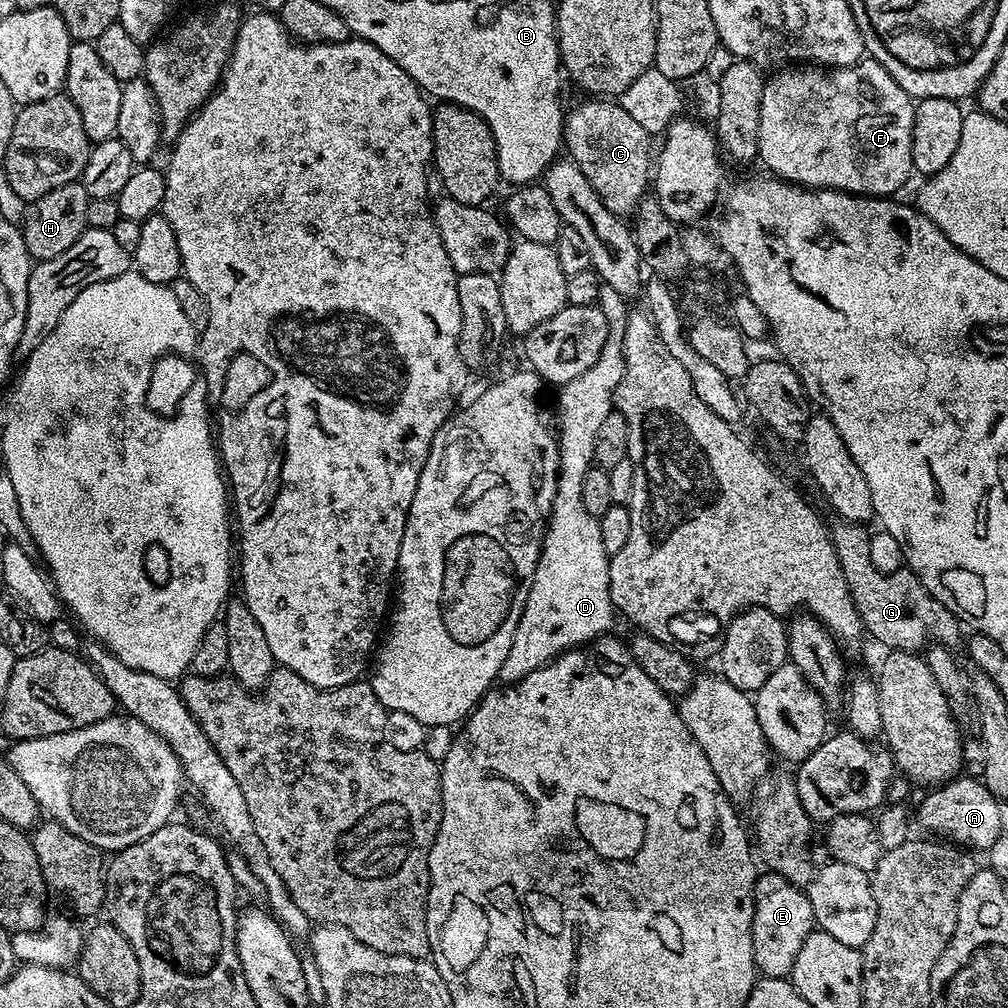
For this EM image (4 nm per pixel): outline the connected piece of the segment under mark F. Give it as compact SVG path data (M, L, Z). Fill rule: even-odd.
M862 58L857 64L851 64L845 68L829 68L820 66L788 66L783 70L776 70L773 76L767 77L764 89L762 90L762 106L760 107L760 121L758 122L758 160L768 167L767 171L771 175L778 176L782 180L789 180L791 184L799 184L806 188L829 188L830 190L838 190L839 192L853 192L855 196L879 196L881 198L892 198L897 195L896 191L907 182L911 176L914 176L912 167L912 131L914 130L914 114L916 113L916 104L913 97L906 94L906 90L902 90L902 86L898 86L898 82L894 82L894 78L890 78L890 74L874 59Z

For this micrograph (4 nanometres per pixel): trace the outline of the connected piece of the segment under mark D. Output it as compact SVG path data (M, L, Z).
M601 284L598 307L602 314L606 314L608 323L606 346L602 346L602 354L598 354L598 362L594 362L590 370L559 389L560 401L554 412L558 417L560 485L556 487L552 513L548 515L548 526L544 529L544 542L534 570L532 589L530 594L526 594L522 618L518 622L518 630L514 630L514 642L510 642L510 654L506 654L506 662L502 662L499 679L504 682L520 680L563 652L589 644L591 640L613 631L610 558L606 554L606 546L602 546L600 521L588 513L582 502L582 478L586 478L594 464L594 434L598 434L598 426L602 426L606 414L614 411L614 397L622 371L626 318L630 311L628 304L629 301L618 294L618 290Z

